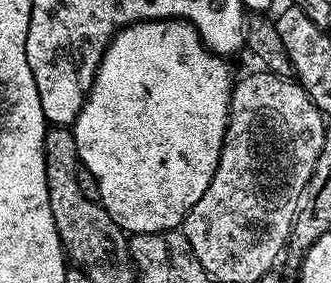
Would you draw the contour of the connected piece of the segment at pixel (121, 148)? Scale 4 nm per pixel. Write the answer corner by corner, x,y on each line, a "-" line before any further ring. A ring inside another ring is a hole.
142,20
138,24
128,24
106,45
106,52
98,72
94,76
94,84
86,96
80,114
74,119
72,131
76,138
76,150
80,164
92,172
93,178
100,188
100,203
104,210
120,226
123,232
133,234
136,232
169,232
177,229
186,216
204,198
204,190
208,190
208,182
212,182
212,174
216,174
216,166
220,162
220,150
224,142
226,127
230,121
230,93
232,79
230,68
225,59
214,55
202,43
200,34
187,20

